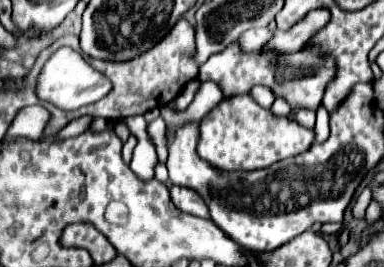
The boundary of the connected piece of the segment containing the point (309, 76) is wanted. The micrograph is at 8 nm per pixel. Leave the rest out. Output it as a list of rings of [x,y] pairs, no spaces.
[[[231,43],[231,47],[225,51],[207,59],[207,63],[199,69],[199,79],[201,82],[215,81],[221,85],[227,97],[247,93],[253,85],[267,85],[273,89],[275,97],[285,97],[293,109],[307,107],[315,111],[323,99],[327,79],[331,79],[331,63],[327,63],[327,59],[321,57],[321,51],[315,51],[315,47],[301,49],[295,55],[263,55],[261,51],[243,55],[239,47]]]

